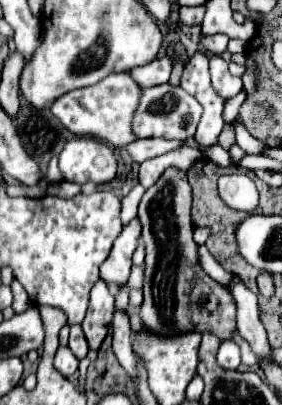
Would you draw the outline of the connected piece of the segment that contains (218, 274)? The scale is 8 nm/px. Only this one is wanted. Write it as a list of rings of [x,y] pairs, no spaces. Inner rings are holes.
[[[199,246],[199,262],[201,262],[203,270],[205,270],[211,278],[215,278],[217,282],[221,282],[221,284],[227,288],[227,284],[229,284],[229,280],[231,280],[231,274],[225,272],[225,270],[217,264],[217,260],[207,252],[205,246]]]

